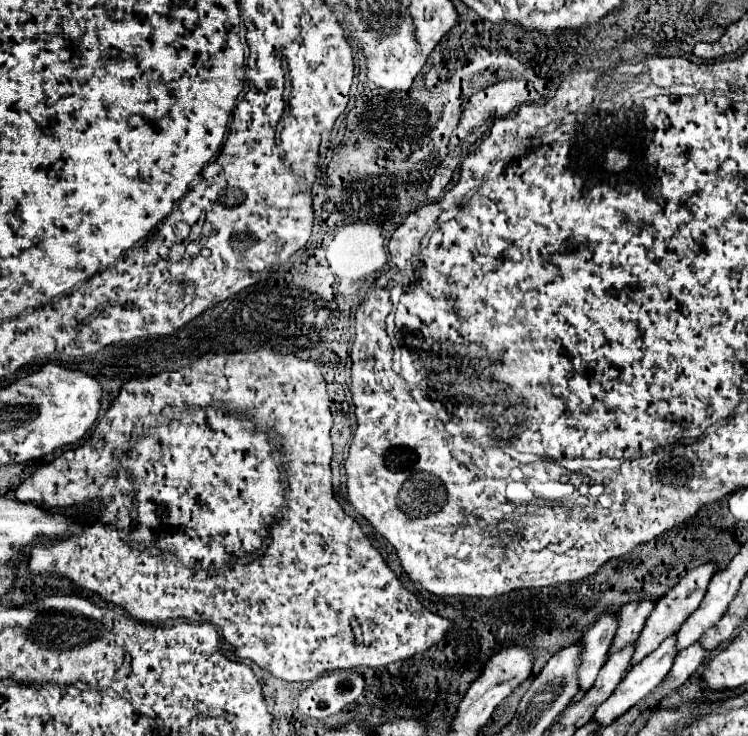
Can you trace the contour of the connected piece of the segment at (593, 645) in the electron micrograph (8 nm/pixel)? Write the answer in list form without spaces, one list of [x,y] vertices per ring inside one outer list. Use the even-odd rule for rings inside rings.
[[[606,613],[594,623],[594,627],[590,627],[584,633],[584,653],[582,653],[582,663],[578,669],[580,689],[588,689],[598,677],[598,671],[604,667],[608,659],[610,639],[614,639],[616,629],[618,629],[616,615]]]

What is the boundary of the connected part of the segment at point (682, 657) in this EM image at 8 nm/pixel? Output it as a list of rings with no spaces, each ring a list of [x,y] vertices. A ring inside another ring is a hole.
[[[694,643],[690,647],[686,647],[684,651],[678,653],[672,671],[668,673],[668,677],[662,683],[664,691],[676,691],[678,687],[682,687],[692,673],[696,673],[696,669],[700,667],[700,663],[712,655],[712,651],[706,651],[700,643]]]

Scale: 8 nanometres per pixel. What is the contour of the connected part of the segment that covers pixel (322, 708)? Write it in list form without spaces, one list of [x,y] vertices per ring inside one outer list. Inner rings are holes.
[[[334,671],[318,677],[298,697],[298,709],[314,719],[326,719],[354,703],[364,691],[364,679],[354,671]]]

